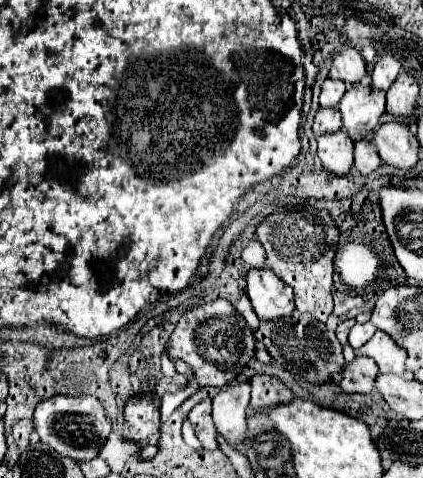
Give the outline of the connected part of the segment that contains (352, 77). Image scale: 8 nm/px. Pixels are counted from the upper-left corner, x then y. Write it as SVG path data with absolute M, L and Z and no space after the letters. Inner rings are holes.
M346 48L334 56L328 76L332 80L342 80L348 86L358 84L366 76L366 62L362 60L358 50Z

